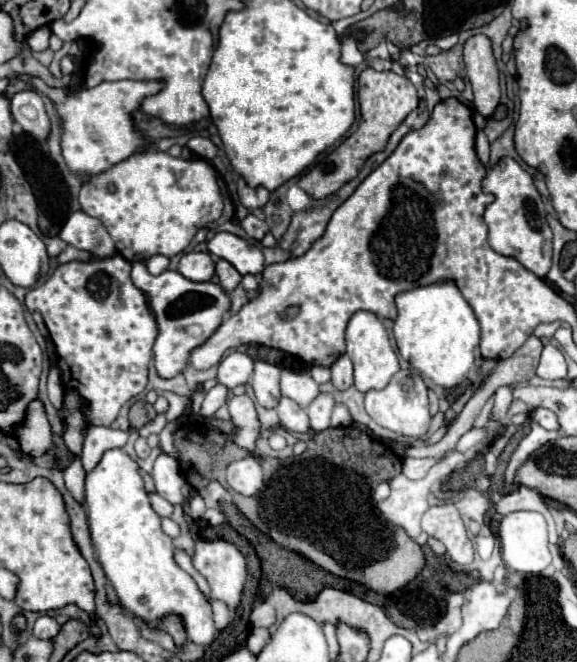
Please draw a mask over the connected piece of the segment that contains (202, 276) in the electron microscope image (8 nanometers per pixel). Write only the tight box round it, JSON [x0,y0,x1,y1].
[179,252,215,282]

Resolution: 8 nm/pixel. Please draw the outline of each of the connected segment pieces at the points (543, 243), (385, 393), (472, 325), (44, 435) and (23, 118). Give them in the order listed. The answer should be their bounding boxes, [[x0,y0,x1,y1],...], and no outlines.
[[483,158,551,278],[365,370,431,436],[393,284,481,390],[15,400,53,458],[11,90,51,142]]

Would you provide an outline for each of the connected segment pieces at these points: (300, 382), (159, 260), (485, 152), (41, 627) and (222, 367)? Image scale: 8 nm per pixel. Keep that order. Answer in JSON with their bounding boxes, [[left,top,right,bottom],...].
[[281,370,319,408],[145,256,169,274],[475,131,490,166],[33,616,61,640],[219,352,253,390]]

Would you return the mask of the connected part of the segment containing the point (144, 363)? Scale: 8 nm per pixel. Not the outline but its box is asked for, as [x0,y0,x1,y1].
[25,254,157,426]

